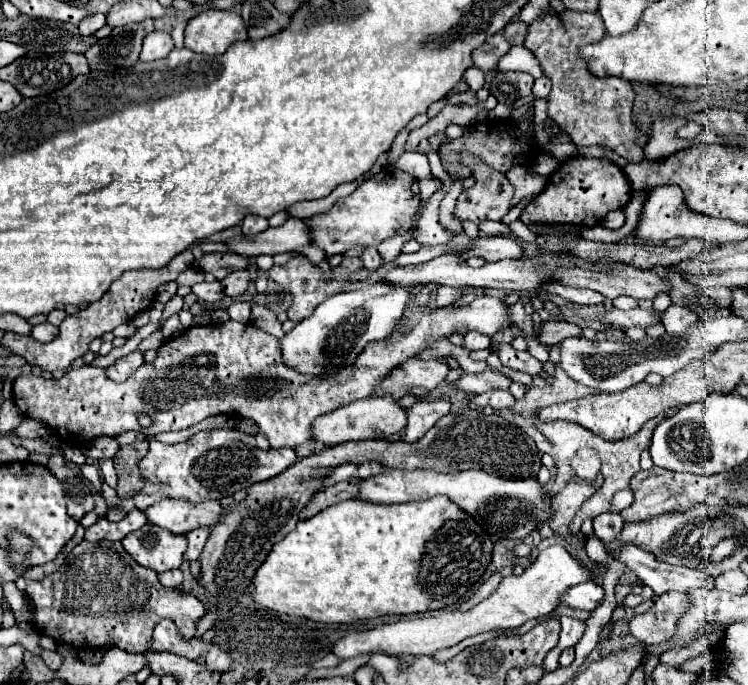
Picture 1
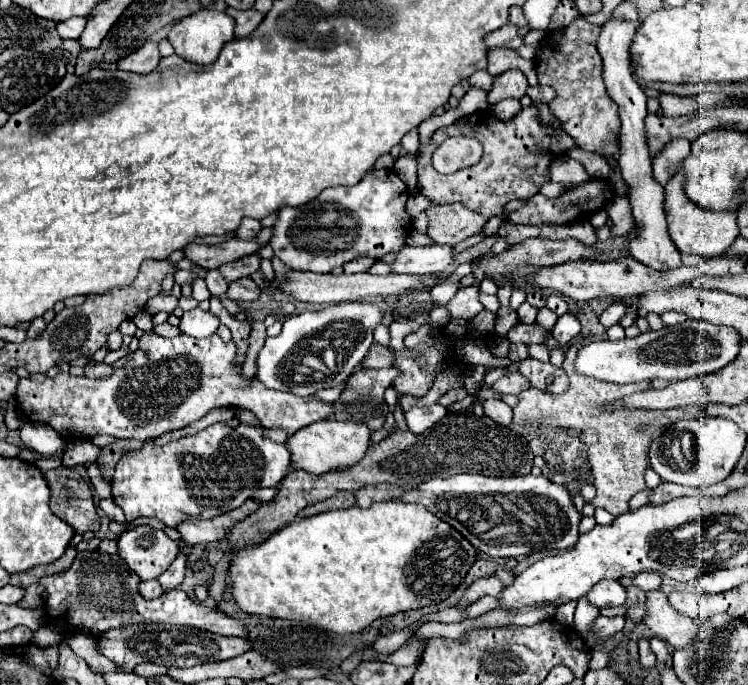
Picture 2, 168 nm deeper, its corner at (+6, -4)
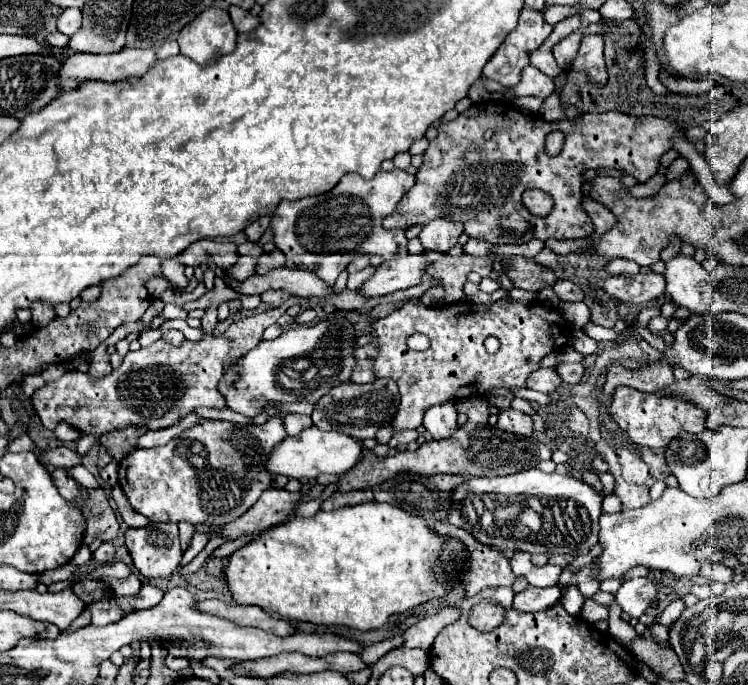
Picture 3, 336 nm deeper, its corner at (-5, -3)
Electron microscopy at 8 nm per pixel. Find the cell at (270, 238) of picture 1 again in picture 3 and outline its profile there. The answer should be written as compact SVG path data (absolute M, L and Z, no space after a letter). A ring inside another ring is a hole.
M202 239L192 243L188 249L184 249L178 257L176 257L182 265L190 265L190 267L198 267L198 265L210 265L210 261L220 267L220 269L230 269L238 259L238 251L236 251L236 243L220 243L214 239Z

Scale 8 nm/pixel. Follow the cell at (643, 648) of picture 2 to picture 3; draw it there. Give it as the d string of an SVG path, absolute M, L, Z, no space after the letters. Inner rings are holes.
M676 599L676 601L672 601L672 603L662 611L662 615L658 617L658 623L670 627L670 625L680 617L682 611L684 611L684 603L682 603L680 599Z

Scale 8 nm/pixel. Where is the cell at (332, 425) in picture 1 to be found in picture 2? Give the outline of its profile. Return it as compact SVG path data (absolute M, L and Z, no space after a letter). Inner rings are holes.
M321 420L317 424L309 424L301 432L295 432L287 440L287 448L291 454L291 468L305 470L309 474L325 474L333 470L345 470L357 464L369 448L371 430L365 424L357 422L335 422L335 420Z

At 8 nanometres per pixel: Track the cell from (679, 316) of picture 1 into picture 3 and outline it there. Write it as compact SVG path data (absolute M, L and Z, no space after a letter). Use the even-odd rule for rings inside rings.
M678 253L666 261L666 293L676 305L686 307L694 315L704 315L712 303L710 273L688 255Z

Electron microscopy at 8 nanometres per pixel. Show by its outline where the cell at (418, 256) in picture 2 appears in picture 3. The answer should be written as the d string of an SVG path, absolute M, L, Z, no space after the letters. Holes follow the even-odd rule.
M408 253L400 259L386 259L378 265L374 277L370 277L360 291L366 295L388 295L398 289L408 289L420 285L428 275L428 255L426 253Z

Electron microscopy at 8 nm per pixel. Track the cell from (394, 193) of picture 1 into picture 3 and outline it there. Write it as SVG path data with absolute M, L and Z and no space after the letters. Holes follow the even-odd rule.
M394 169L388 173L378 171L374 175L374 179L370 179L370 181L362 179L360 175L348 173L348 175L344 175L344 179L340 179L340 183L332 191L328 191L324 195L296 199L296 201L282 201L272 217L274 243L286 255L286 259L290 259L294 265L320 275L320 279L328 279L328 283L336 283L336 277L348 265L350 253L382 255L384 259L408 255L408 249L406 249L408 239L404 235L404 229L382 229L382 221L384 221L384 217L388 217L396 211L396 205L410 191L412 185L414 185L414 175L400 171L400 169Z

